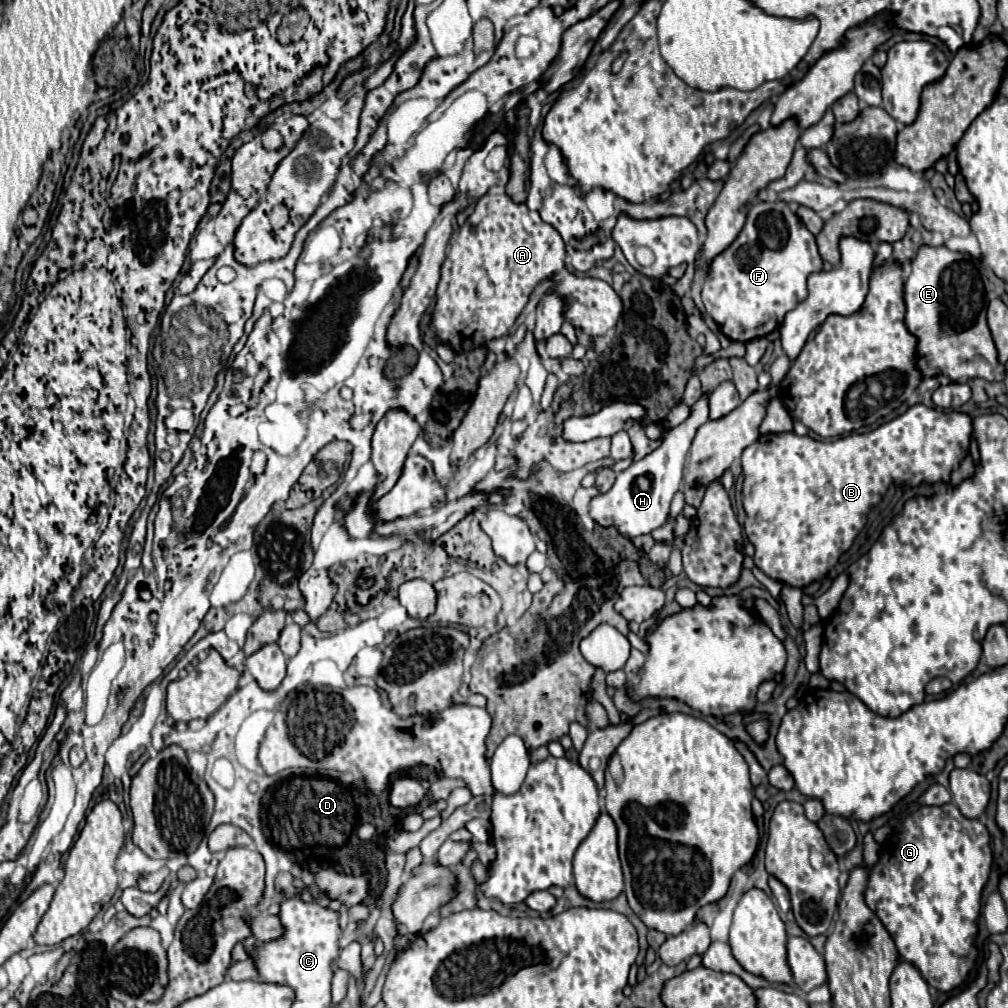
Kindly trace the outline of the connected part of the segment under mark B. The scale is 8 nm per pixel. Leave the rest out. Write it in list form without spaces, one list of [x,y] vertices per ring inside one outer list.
[[[913,405],[903,415],[869,433],[851,433],[835,441],[815,441],[797,433],[767,433],[749,445],[741,455],[743,475],[742,503],[747,519],[743,530],[755,547],[755,565],[771,579],[807,587],[823,579],[853,545],[857,533],[865,527],[871,507],[877,505],[891,482],[908,487],[921,483],[949,483],[951,471],[959,467],[969,451],[973,421],[967,413],[945,413],[941,409]]]

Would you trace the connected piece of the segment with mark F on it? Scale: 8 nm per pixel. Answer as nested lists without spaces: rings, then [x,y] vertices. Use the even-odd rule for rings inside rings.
[[[755,201],[749,207],[741,235],[705,269],[701,291],[705,311],[729,339],[745,343],[745,361],[757,365],[767,349],[765,335],[775,331],[785,313],[807,297],[807,277],[821,269],[823,261],[815,235],[807,231],[787,203]]]

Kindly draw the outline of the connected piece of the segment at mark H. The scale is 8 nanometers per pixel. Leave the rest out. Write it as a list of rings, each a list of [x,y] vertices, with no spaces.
[[[703,393],[697,403],[691,407],[689,417],[669,429],[661,441],[661,445],[651,451],[649,455],[645,455],[641,461],[631,463],[625,471],[621,471],[617,475],[615,485],[603,493],[597,495],[591,501],[591,517],[593,521],[597,521],[603,527],[615,525],[615,529],[623,535],[623,537],[639,537],[645,533],[651,533],[653,529],[661,527],[669,515],[669,505],[673,495],[679,491],[681,479],[683,479],[683,465],[685,465],[685,457],[689,453],[691,441],[695,437],[697,427],[701,427],[705,421],[709,419],[709,393]]]

